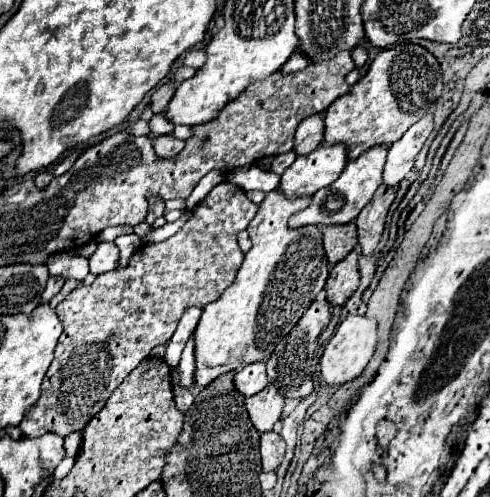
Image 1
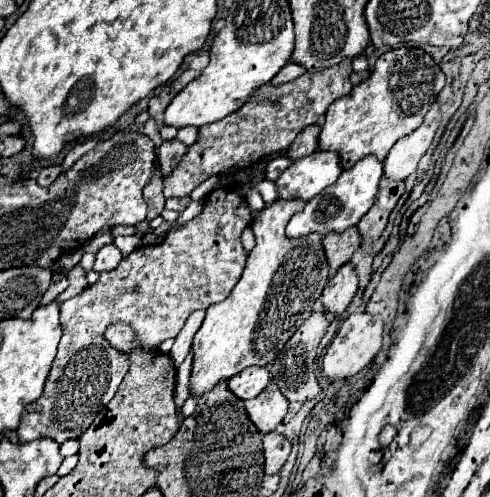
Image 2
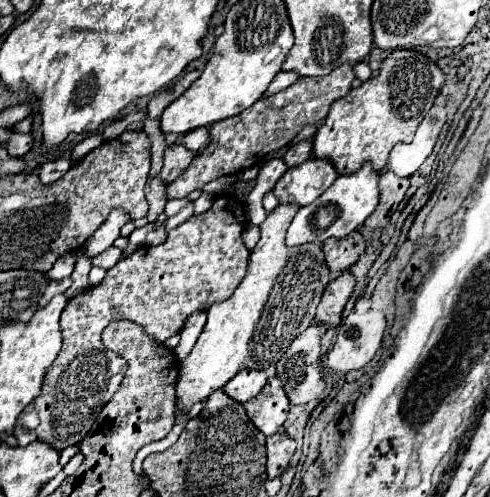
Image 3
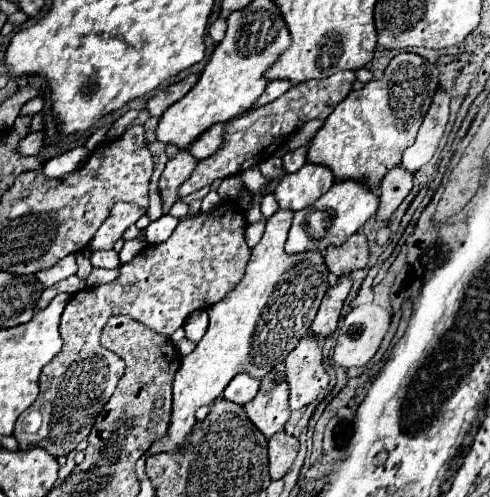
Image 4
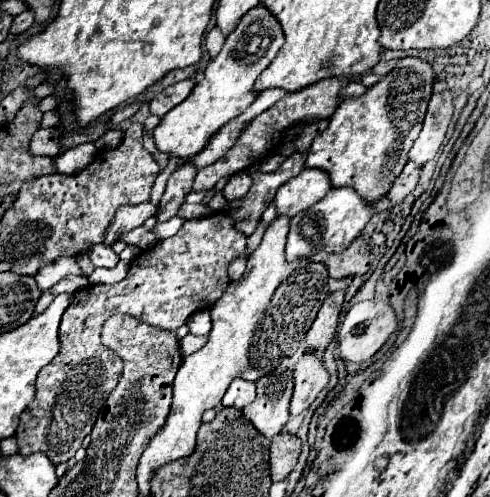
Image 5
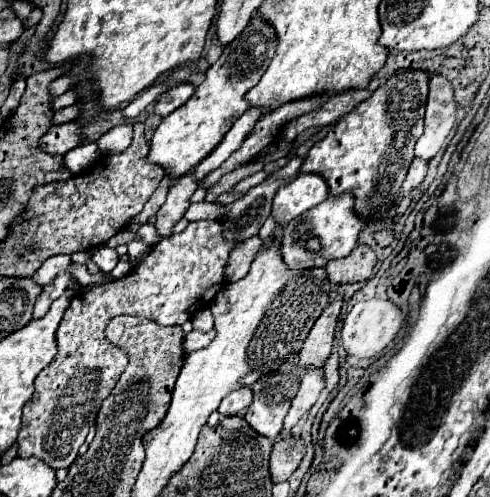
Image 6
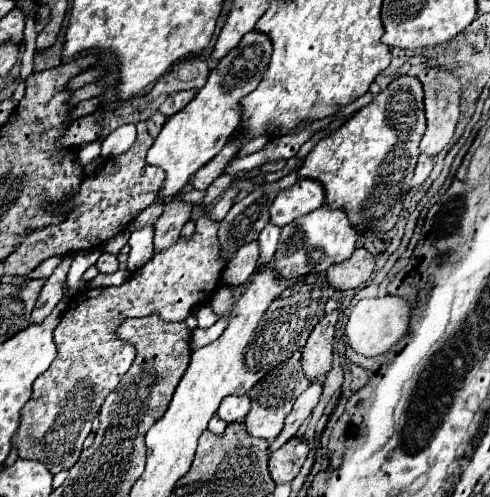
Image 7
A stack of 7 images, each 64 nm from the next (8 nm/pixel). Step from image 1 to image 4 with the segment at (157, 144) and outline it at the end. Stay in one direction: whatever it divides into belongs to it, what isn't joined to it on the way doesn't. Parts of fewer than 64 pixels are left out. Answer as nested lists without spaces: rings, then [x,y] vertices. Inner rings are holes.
[[[178,152],[176,158],[168,160],[166,170],[162,172],[160,184],[158,184],[162,204],[164,204],[164,214],[168,214],[174,202],[178,200],[178,188],[190,178],[194,168],[196,168],[196,160],[194,156],[190,156],[190,152]]]

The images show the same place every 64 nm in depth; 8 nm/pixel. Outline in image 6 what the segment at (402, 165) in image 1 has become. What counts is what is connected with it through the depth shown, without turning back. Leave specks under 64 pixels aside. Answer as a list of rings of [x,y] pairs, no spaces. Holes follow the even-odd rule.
[[[436,72],[428,74],[428,102],[426,102],[426,126],[424,134],[416,142],[416,156],[432,160],[446,142],[456,122],[456,102],[452,84]]]

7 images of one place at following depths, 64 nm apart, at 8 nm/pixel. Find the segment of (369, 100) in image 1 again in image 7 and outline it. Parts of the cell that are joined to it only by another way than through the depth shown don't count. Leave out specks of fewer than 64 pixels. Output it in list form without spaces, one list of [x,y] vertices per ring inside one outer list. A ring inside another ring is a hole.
[[[400,76],[394,82],[390,82],[388,88],[384,88],[374,100],[358,110],[342,128],[332,132],[330,136],[322,138],[312,152],[306,156],[304,164],[298,170],[300,178],[318,180],[324,188],[326,204],[332,210],[344,210],[348,214],[348,220],[358,234],[384,234],[392,230],[400,218],[406,194],[410,192],[410,182],[414,176],[414,168],[420,156],[420,138],[426,130],[426,118],[424,118],[424,92],[422,84],[416,82],[414,76]]]

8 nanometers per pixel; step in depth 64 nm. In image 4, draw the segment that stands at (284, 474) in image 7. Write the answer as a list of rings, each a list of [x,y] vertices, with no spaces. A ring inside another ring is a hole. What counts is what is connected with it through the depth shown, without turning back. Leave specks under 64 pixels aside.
[[[278,432],[268,440],[268,456],[270,456],[270,478],[280,480],[292,466],[298,454],[298,438],[288,432]]]

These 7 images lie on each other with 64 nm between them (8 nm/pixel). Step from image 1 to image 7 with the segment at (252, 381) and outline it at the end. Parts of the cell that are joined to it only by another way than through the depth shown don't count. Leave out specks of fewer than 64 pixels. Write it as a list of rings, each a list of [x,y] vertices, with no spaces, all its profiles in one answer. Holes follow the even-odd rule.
[[[228,396],[228,398],[222,400],[220,410],[218,410],[218,416],[226,424],[232,424],[232,422],[242,422],[246,418],[248,410],[250,410],[248,396]]]

